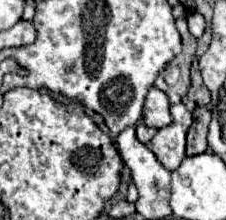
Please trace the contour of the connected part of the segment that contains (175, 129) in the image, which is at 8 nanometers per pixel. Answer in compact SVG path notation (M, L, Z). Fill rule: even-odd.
M185 103L171 105L173 123L157 129L157 135L147 143L147 147L155 153L161 165L169 171L175 171L179 163L185 159L185 135L191 127L191 111Z

